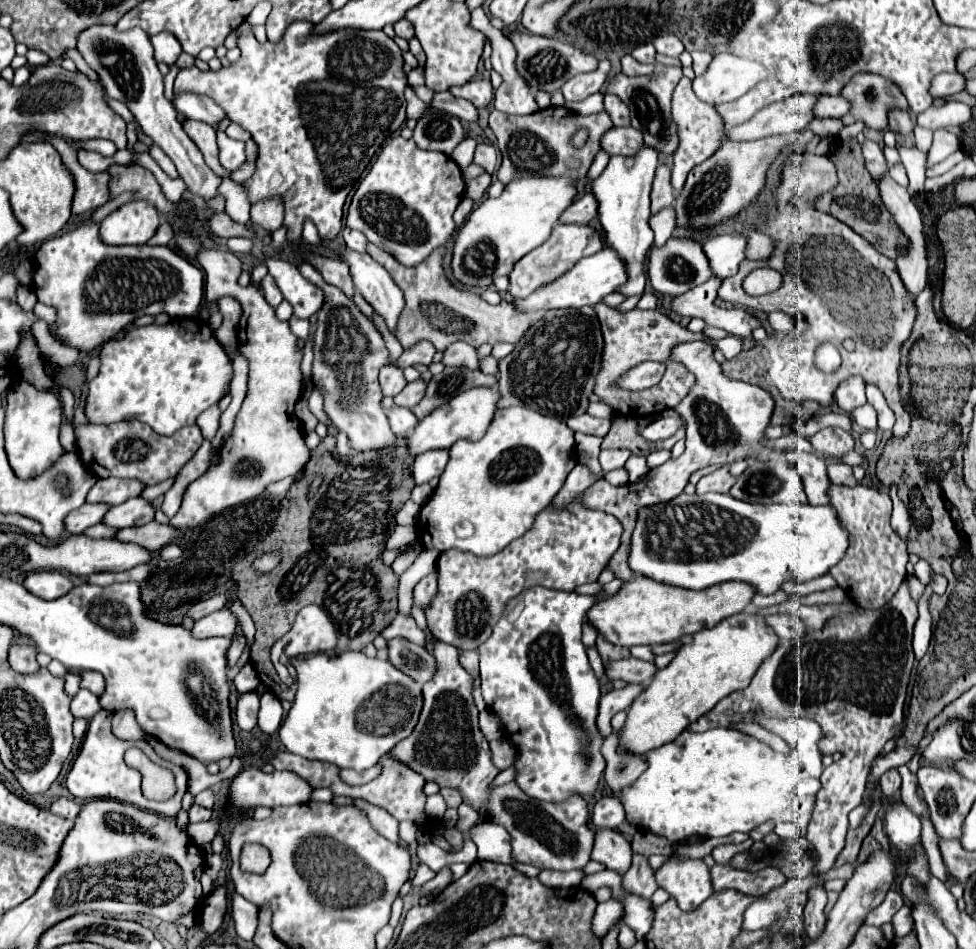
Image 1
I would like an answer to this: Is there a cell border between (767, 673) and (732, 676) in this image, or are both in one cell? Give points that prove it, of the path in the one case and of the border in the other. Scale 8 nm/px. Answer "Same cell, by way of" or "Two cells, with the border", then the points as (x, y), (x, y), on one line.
Two cells, with the border (720, 701), (732, 692), (742, 691), (746, 688), (753, 680), (754, 674), (758, 671), (758, 666), (763, 664), (764, 660), (777, 648)

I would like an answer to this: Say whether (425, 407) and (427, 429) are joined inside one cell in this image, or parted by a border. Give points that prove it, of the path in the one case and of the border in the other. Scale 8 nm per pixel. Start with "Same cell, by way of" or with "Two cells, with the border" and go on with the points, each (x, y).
Two cells, with the border (419, 421), (423, 420), (442, 404), (452, 400), (454, 396), (466, 392), (466, 390), (479, 387), (496, 388)

